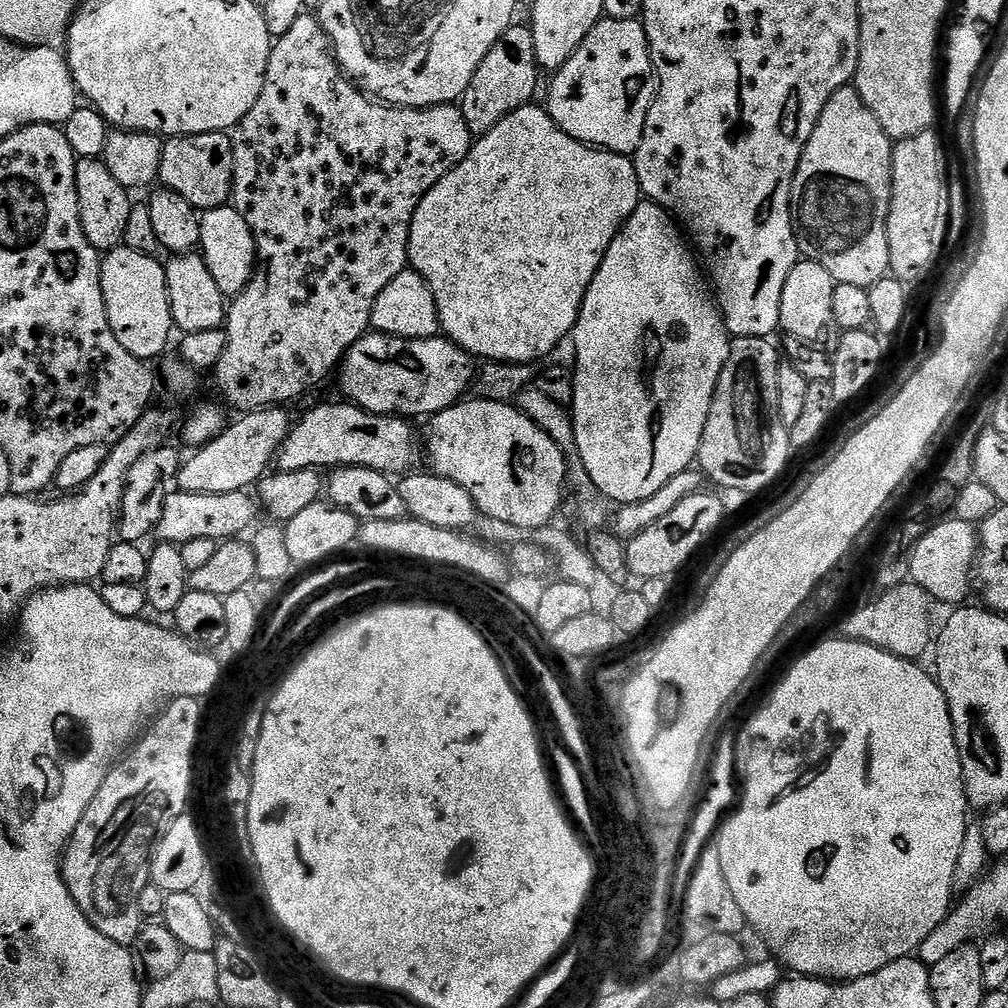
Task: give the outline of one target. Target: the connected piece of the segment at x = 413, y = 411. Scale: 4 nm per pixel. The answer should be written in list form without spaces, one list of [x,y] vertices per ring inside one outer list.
[[[369,331],[349,350],[338,369],[340,388],[365,412],[379,416],[431,418],[454,406],[471,389],[473,357],[443,335],[411,340]]]

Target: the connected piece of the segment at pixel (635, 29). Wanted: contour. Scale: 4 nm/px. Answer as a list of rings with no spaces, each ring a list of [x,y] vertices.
[[[602,18],[586,34],[582,46],[551,77],[546,107],[556,125],[570,138],[594,148],[604,148],[607,152],[635,153],[644,137],[644,127],[648,111],[656,95],[658,81],[652,67],[652,53],[648,51],[648,39],[643,23],[635,20],[614,20]]]

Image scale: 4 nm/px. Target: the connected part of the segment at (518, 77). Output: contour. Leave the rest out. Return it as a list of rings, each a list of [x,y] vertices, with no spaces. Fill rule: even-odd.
[[[513,23],[506,34],[492,47],[490,54],[482,58],[482,66],[474,70],[474,78],[470,78],[470,86],[466,86],[466,94],[458,102],[458,107],[466,118],[466,126],[470,126],[473,137],[484,136],[502,118],[514,114],[523,104],[533,103],[536,83],[542,77],[541,69],[536,63],[534,54],[534,34],[531,27]]]

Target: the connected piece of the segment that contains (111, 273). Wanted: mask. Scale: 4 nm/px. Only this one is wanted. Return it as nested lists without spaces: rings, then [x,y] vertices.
[[[121,246],[107,253],[100,262],[102,298],[106,302],[110,330],[114,330],[114,338],[118,338],[130,354],[145,362],[162,355],[174,333],[164,264],[158,261],[156,256]]]

